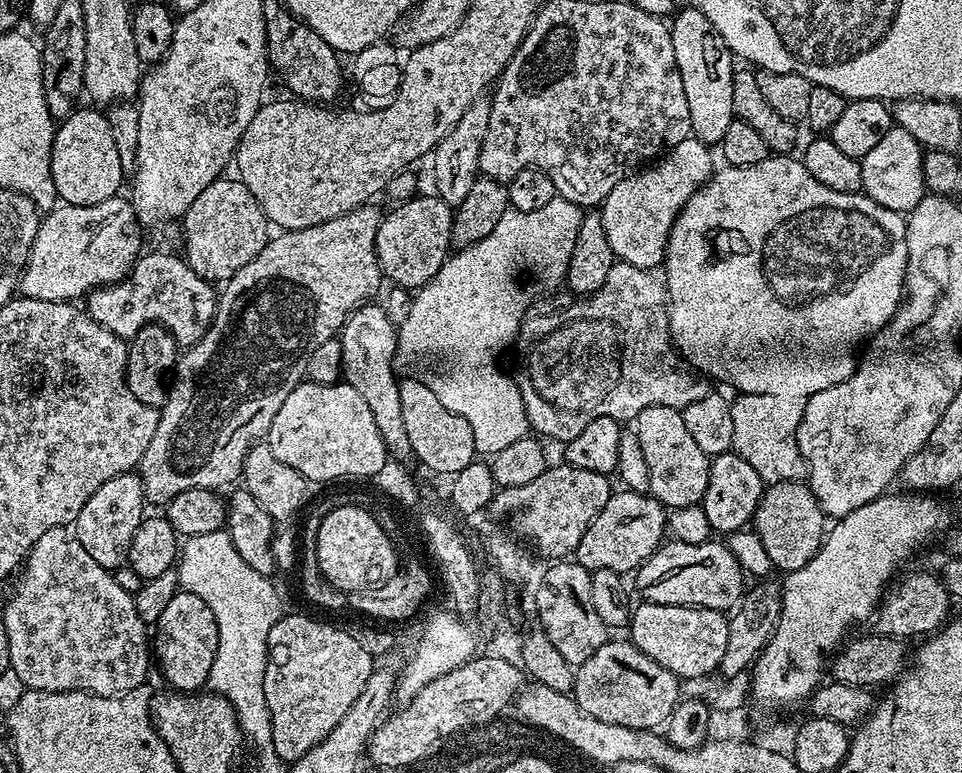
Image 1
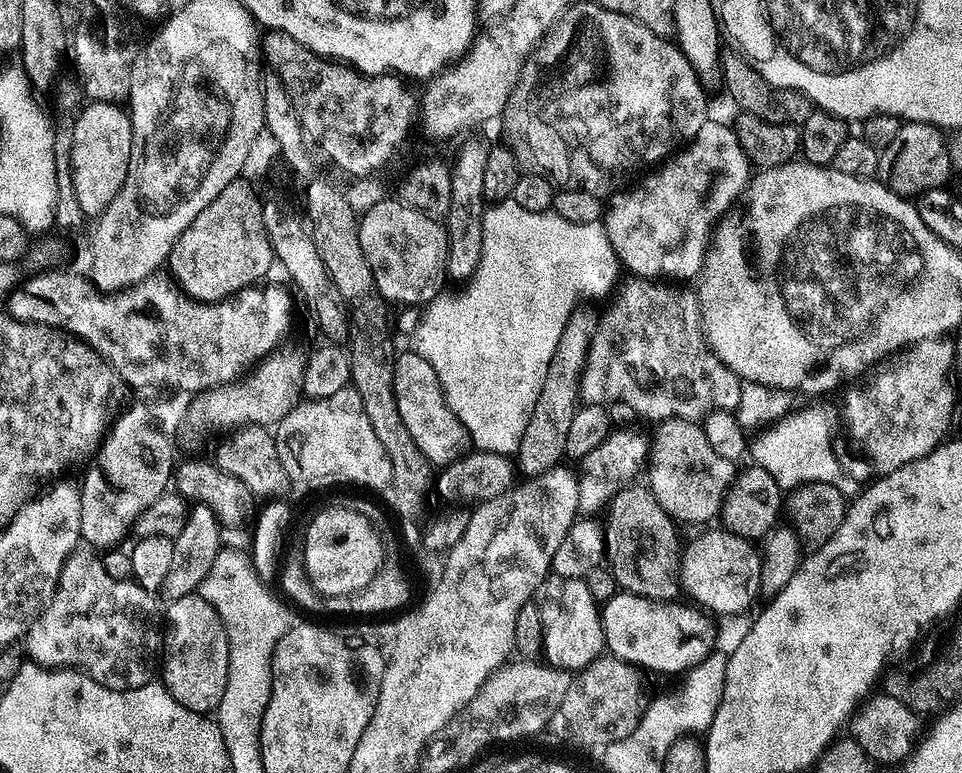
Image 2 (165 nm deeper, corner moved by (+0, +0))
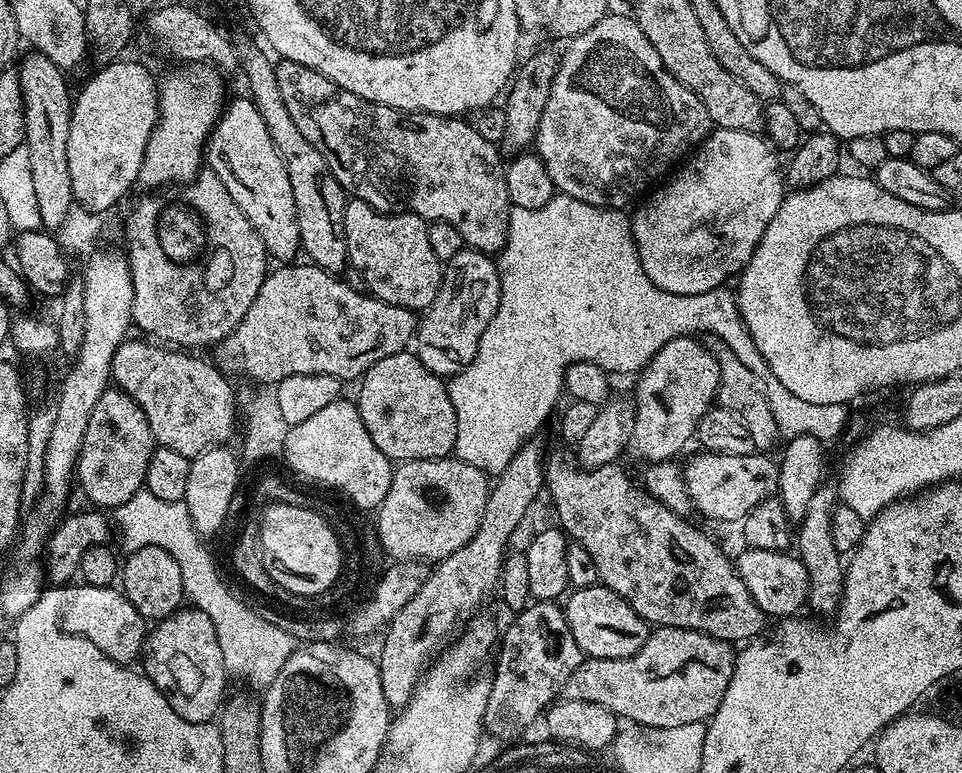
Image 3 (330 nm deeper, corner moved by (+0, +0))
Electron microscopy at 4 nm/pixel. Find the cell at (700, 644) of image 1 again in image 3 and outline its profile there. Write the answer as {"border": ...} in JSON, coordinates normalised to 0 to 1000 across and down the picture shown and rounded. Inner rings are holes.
{"border":[[[623,753],[611,761],[591,765],[584,785],[588,794],[588,805],[593,810],[593,820],[597,820],[597,831],[601,831],[601,836],[611,851],[651,851],[669,834],[676,816],[676,809],[648,774]]]}

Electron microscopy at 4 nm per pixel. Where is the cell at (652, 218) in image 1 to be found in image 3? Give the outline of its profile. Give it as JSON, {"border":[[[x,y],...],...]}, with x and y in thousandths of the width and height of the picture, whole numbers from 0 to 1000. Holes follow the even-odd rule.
{"border":[[[744,166],[702,219],[698,229],[700,233],[695,238],[687,237],[668,260],[670,264],[661,276],[656,276],[663,334],[667,339],[667,349],[672,349],[672,360],[676,360],[682,373],[710,383],[734,380],[734,375],[756,369],[760,357],[761,361],[768,358],[780,339],[792,303],[796,303],[796,292],[800,292],[809,277],[817,252],[813,207],[811,212],[806,201],[810,202],[793,175]]]}

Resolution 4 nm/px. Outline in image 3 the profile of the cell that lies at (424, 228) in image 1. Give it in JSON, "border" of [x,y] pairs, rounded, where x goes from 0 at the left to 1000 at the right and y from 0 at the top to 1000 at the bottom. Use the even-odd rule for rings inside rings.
{"border":[[[366,256],[358,265],[362,339],[391,387],[429,401],[443,401],[457,374],[459,338],[447,320],[446,286],[428,274],[404,277]]]}

